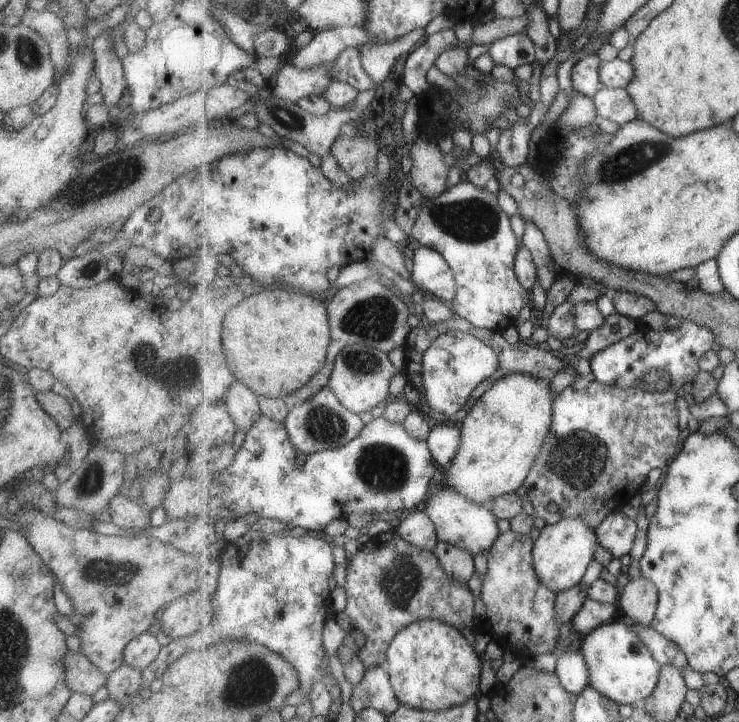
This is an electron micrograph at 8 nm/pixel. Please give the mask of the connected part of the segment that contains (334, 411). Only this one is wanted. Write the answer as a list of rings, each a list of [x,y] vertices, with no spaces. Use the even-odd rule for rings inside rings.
[[[328,385],[318,394],[315,394],[305,403],[299,404],[290,411],[285,420],[291,439],[302,452],[301,460],[306,460],[306,455],[314,455],[320,451],[342,448],[351,443],[367,427],[359,413],[350,410],[340,400],[334,389]]]

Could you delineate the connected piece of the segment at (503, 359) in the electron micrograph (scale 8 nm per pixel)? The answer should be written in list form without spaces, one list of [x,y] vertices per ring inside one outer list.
[[[474,327],[472,333],[483,340],[484,343],[490,345],[493,350],[498,354],[500,358],[500,370],[494,373],[494,376],[485,380],[474,392],[473,397],[468,401],[468,404],[458,413],[458,424],[461,425],[463,420],[472,412],[472,409],[476,406],[476,403],[494,388],[494,385],[504,377],[508,375],[518,373],[527,374],[545,381],[553,381],[558,375],[563,373],[569,368],[569,362],[566,358],[558,358],[554,352],[548,352],[544,348],[538,348],[538,346],[532,346],[528,342],[524,342],[524,339],[519,340],[517,343],[510,344],[500,331],[494,331],[492,329],[480,330],[479,327]]]

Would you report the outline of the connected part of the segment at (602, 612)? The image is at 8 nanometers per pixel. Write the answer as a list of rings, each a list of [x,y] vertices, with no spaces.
[[[588,598],[586,604],[573,618],[572,627],[578,634],[588,636],[598,627],[610,623],[621,616],[620,604],[607,605]]]

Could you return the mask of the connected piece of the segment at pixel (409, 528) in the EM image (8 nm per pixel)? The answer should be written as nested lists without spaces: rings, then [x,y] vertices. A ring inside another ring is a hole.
[[[424,507],[404,514],[398,531],[410,544],[429,551],[434,551],[441,541],[439,528]]]

